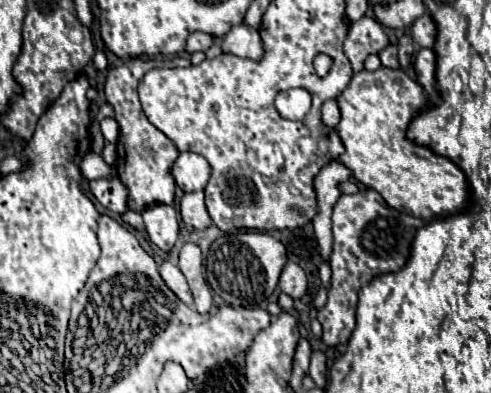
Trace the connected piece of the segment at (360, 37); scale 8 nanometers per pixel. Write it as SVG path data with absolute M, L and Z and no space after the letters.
M365 16L359 22L353 22L349 28L349 34L345 38L345 56L349 58L355 72L363 70L363 62L369 54L379 54L383 48L387 48L389 36L385 34L383 26L371 18Z

